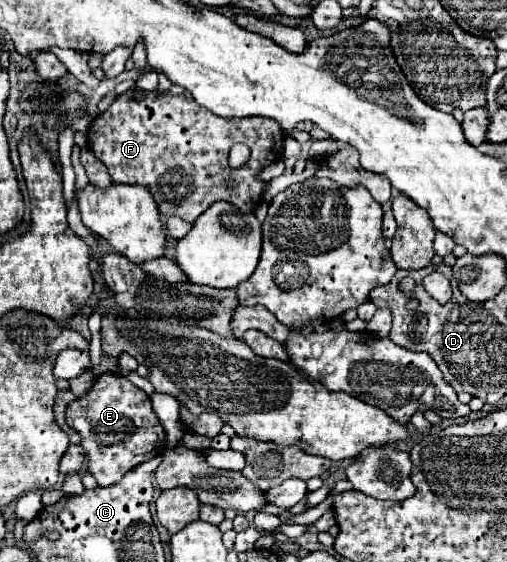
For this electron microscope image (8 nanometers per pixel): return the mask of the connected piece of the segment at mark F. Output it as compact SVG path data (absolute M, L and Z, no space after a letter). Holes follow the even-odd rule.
M140 88L120 94L88 130L90 150L106 164L116 184L140 184L148 188L160 214L180 216L190 224L216 200L228 200L242 212L254 212L268 188L268 182L260 180L260 172L280 158L280 140L282 128L276 120L220 120L196 104L190 92L174 96L156 90L144 92ZM236 142L244 142L252 150L252 156L244 166L232 170L228 166L228 152ZM226 180L234 182L234 190L228 192Z

